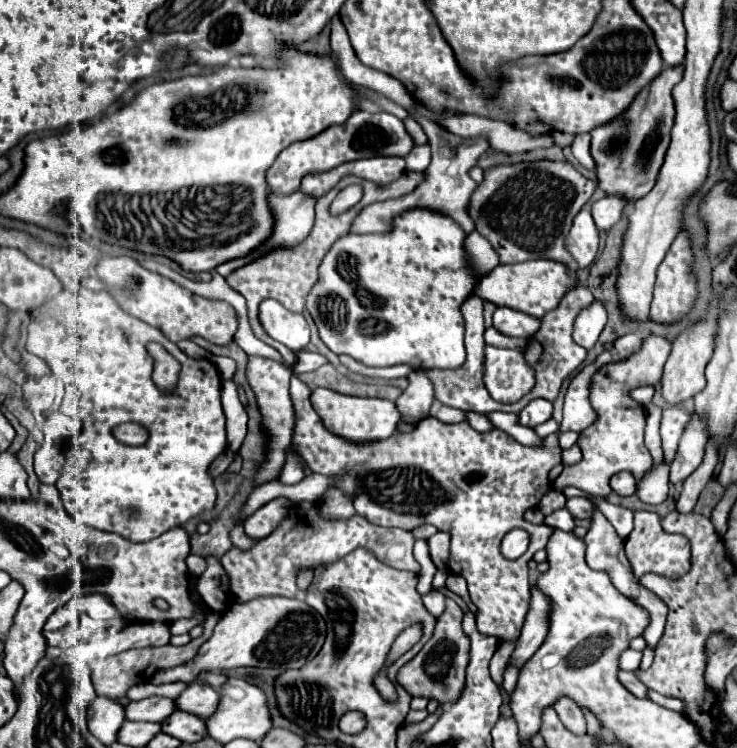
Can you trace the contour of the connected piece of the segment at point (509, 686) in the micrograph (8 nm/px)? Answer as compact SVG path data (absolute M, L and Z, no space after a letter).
M507 669L505 671L505 675L503 675L503 689L505 689L505 693L511 697L511 693L513 693L513 689L515 689L515 685L517 685L517 669Z

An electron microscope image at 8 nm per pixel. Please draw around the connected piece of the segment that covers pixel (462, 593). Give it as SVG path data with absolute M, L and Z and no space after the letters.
M449 574L445 585L450 591L459 596L464 602L467 603L470 601L467 582L463 577L455 574Z

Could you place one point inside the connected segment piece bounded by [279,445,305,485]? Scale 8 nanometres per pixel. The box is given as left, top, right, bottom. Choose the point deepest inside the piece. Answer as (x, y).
(293, 471)

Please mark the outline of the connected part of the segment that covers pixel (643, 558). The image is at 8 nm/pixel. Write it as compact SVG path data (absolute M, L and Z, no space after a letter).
M649 511L635 513L635 529L625 539L625 553L637 577L643 573L657 573L663 577L681 577L691 567L689 541L683 535L669 535L661 527L661 519Z

